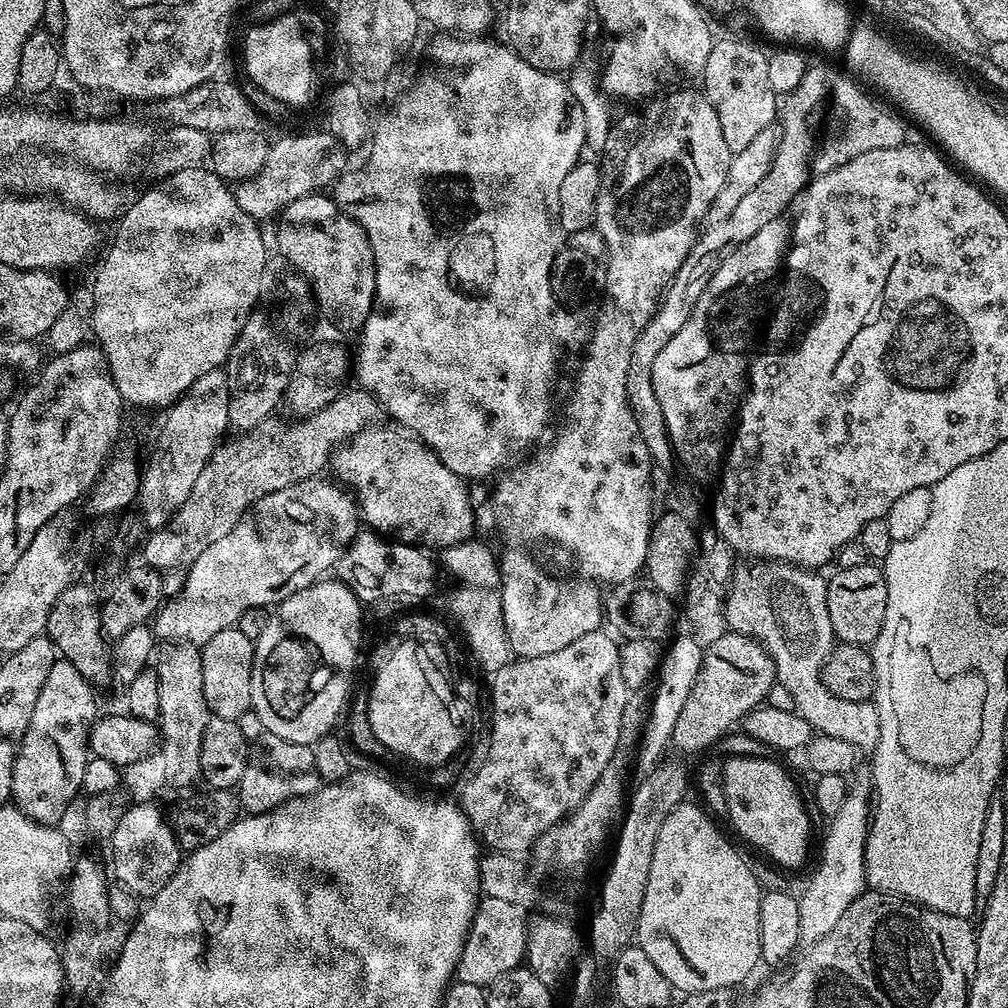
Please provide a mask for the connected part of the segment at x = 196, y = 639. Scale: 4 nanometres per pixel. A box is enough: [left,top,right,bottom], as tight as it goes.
[154,478,362,646]

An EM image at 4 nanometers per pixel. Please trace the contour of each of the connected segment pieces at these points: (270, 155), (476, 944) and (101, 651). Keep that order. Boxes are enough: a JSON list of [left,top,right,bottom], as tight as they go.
[[233,130,347,222],[455,896,528,986],[46,582,112,682]]

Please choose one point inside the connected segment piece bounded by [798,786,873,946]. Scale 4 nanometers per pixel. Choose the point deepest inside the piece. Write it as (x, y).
(840, 878)

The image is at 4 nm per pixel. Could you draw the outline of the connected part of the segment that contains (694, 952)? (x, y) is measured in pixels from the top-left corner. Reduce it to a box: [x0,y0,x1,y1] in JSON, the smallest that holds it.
[635,802,762,994]

